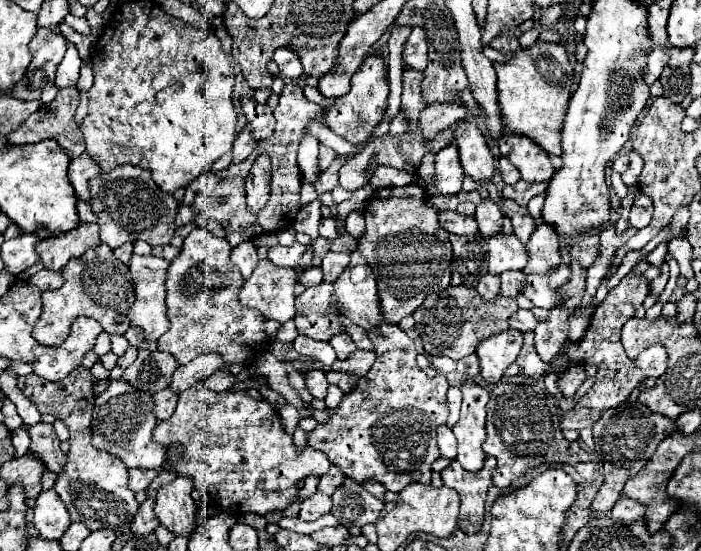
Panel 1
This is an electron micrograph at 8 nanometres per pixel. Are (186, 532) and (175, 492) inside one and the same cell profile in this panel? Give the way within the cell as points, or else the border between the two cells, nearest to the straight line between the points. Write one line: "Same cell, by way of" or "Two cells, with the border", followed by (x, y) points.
Same cell, by way of (177, 512)

